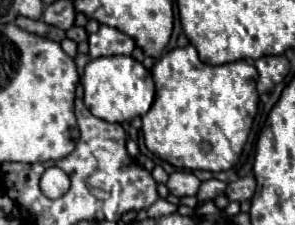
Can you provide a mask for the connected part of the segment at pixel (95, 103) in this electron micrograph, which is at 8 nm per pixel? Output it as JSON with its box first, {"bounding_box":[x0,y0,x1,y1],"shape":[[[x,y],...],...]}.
{"bounding_box":[83,55,155,123],"shape":[[[111,55],[91,59],[83,71],[83,87],[85,87],[85,107],[103,121],[109,123],[127,123],[133,117],[141,117],[149,111],[155,97],[155,83],[151,73],[133,57]]]}

